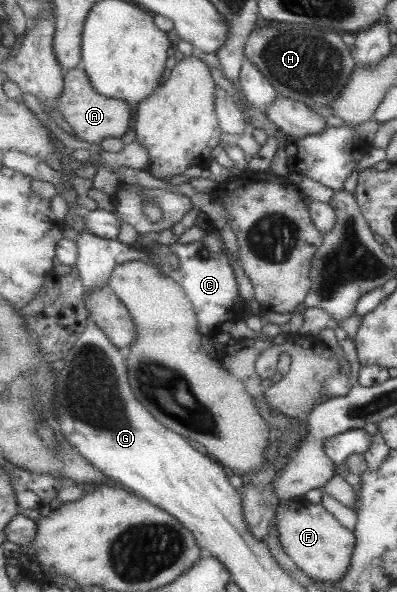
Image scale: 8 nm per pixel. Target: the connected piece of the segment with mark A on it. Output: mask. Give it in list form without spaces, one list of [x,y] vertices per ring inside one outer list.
[[[80,65],[63,74],[63,89],[55,102],[55,110],[60,112],[76,134],[76,138],[92,144],[99,144],[101,140],[108,137],[121,138],[128,130],[130,116],[132,116],[128,102],[98,94],[91,87],[85,70]]]

